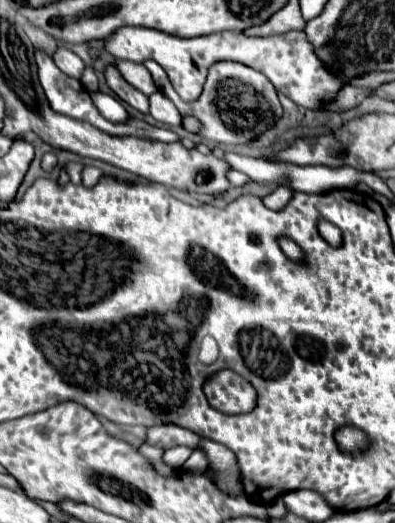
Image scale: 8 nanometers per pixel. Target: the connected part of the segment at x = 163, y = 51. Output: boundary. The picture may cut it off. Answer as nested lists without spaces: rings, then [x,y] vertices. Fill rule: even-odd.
[[[121,27],[117,29],[117,33],[107,37],[105,51],[117,59],[129,59],[139,63],[147,59],[157,61],[165,69],[171,85],[183,101],[193,101],[201,95],[209,65],[217,61],[239,61],[261,71],[275,85],[277,91],[287,95],[297,105],[313,111],[321,111],[325,105],[333,103],[339,89],[347,83],[343,77],[335,77],[325,67],[325,63],[317,57],[313,45],[309,43],[305,31],[289,31],[271,37],[249,37],[237,31],[221,31],[195,39],[181,39],[157,29]]]

